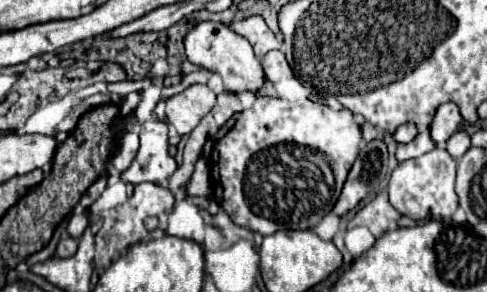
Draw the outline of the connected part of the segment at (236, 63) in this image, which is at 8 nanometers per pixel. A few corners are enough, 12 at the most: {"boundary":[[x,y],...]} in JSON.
{"boundary":[[199,22],[189,62],[219,72],[227,92],[261,88],[253,46],[227,24]]}

